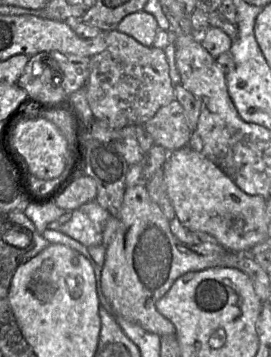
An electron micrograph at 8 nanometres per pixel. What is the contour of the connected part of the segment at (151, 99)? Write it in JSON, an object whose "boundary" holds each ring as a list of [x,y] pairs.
{"boundary":[[[118,30],[105,34],[107,48],[90,58],[90,75],[86,97],[95,119],[105,121],[115,129],[131,125],[145,125],[156,112],[176,99],[175,85],[172,83],[165,51],[155,46],[145,46],[133,37]]]}

